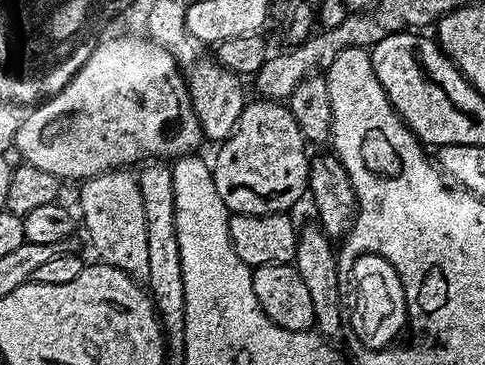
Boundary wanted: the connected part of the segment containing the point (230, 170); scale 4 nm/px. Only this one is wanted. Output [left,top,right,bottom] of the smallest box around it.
[211,98,310,214]

